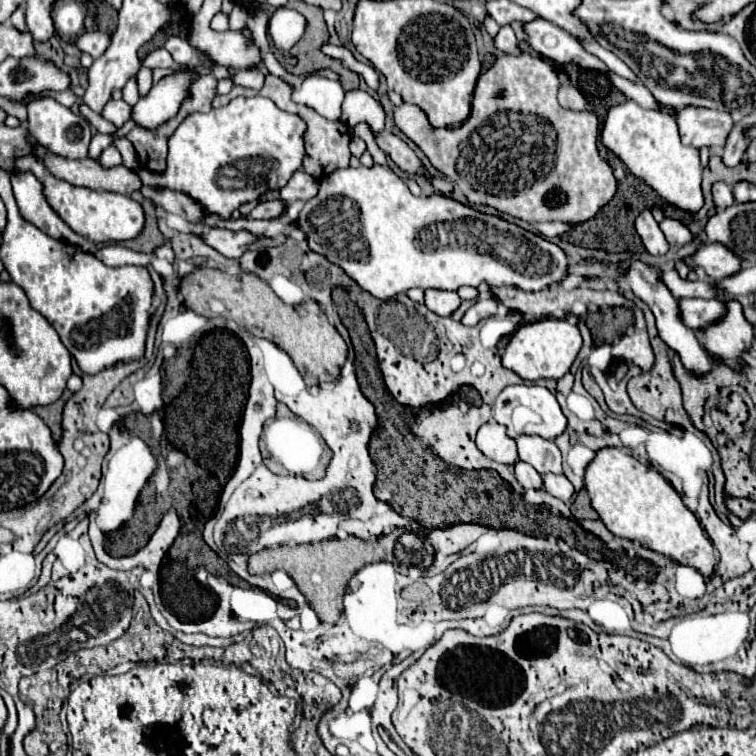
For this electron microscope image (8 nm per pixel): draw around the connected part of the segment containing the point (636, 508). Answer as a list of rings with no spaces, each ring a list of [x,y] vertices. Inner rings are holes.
[[[601,448],[597,452],[597,456],[593,458],[593,462],[587,466],[585,488],[589,492],[595,512],[599,514],[603,524],[613,534],[617,534],[621,538],[627,538],[627,540],[633,540],[633,542],[639,542],[641,546],[645,546],[653,552],[659,552],[663,556],[669,556],[681,566],[691,566],[691,568],[699,570],[705,578],[709,578],[713,574],[713,568],[715,568],[715,562],[717,562],[713,544],[709,542],[709,538],[703,532],[695,514],[683,504],[681,496],[673,490],[673,486],[653,466],[641,464],[637,458],[625,454],[619,448]]]

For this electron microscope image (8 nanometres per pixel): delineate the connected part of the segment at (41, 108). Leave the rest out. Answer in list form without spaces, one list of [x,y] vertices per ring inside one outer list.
[[[43,98],[43,100],[35,100],[27,106],[29,110],[29,132],[37,138],[39,144],[43,144],[49,152],[65,156],[65,158],[87,158],[87,148],[91,142],[91,128],[87,118],[83,118],[81,114],[73,114],[69,108],[61,106],[57,100],[53,98]]]

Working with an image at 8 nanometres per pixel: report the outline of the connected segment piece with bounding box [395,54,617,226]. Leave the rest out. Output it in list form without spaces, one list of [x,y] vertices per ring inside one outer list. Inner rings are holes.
[[[503,54],[495,64],[483,72],[477,80],[473,100],[473,112],[459,128],[433,128],[427,114],[415,104],[403,104],[395,108],[395,124],[409,136],[429,158],[429,162],[449,180],[453,180],[459,190],[467,196],[471,204],[491,206],[501,214],[511,214],[529,224],[561,220],[567,224],[581,224],[591,220],[615,194],[617,180],[611,166],[599,156],[599,120],[591,110],[565,110],[557,102],[559,78],[551,62],[531,54]],[[559,190],[561,204],[551,206],[547,196]]]

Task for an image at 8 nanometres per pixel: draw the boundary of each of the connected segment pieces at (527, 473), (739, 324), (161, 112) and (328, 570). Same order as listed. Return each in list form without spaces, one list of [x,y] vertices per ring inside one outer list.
[[[521,460],[515,462],[515,478],[521,482],[523,488],[535,488],[535,490],[543,488],[543,480],[539,472],[527,462],[521,462]]]
[[[719,294],[719,300],[725,302],[725,318],[721,318],[721,322],[715,322],[713,326],[705,326],[703,348],[711,352],[711,356],[723,358],[729,366],[739,368],[739,354],[743,354],[755,338],[753,326],[747,322],[739,300],[727,298],[723,294]]]
[[[193,68],[177,70],[169,76],[163,76],[151,90],[139,98],[131,108],[131,120],[147,130],[169,122],[177,116],[181,102],[191,94],[191,84],[199,74]]]
[[[349,536],[345,540],[333,538],[323,540],[317,544],[303,544],[303,546],[275,546],[269,550],[261,550],[249,558],[249,572],[251,574],[263,574],[263,572],[275,572],[285,570],[301,590],[301,594],[307,598],[311,608],[317,612],[321,622],[335,624],[343,610],[343,594],[347,590],[349,578],[363,568],[365,564],[375,562],[377,556],[373,552],[373,544],[365,542],[361,538]]]

